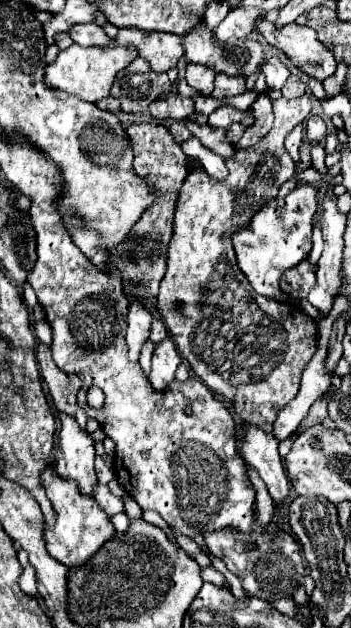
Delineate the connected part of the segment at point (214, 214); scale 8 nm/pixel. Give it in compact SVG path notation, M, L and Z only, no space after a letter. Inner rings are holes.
M308 95L296 97L296 99L280 97L280 99L274 99L272 105L274 105L274 125L270 133L258 145L254 145L254 149L236 151L236 157L226 161L230 175L224 181L210 179L198 161L190 165L190 177L186 177L180 189L176 217L174 217L176 233L172 235L172 241L170 241L168 269L158 293L158 313L164 317L170 337L174 339L180 355L190 365L194 375L208 389L212 389L214 393L224 397L228 403L232 403L234 413L244 423L258 425L268 433L272 433L272 423L276 419L276 413L286 403L290 403L300 389L300 375L316 351L316 331L318 331L316 321L304 315L300 307L290 303L278 303L274 299L266 299L254 293L244 273L238 269L234 261L234 247L230 245L230 233L234 233L234 229L242 229L246 221L250 221L250 217L262 205L266 205L268 199L274 199L278 195L280 185L286 183L296 171L296 165L284 147L284 139L298 123L308 119L312 109L310 97ZM258 343L262 343L258 347L258 365L264 377L258 379L258 371L252 369L252 385L238 385L240 383L236 377L238 369L232 369L232 363L244 357L248 347Z

